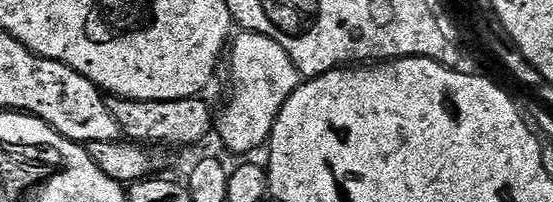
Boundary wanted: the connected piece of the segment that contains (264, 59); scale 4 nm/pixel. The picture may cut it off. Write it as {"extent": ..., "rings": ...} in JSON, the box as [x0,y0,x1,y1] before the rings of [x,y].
{"extent":[218,31,302,152],"rings":[[[241,31],[231,45],[230,56],[231,52],[232,97],[229,98],[228,105],[218,112],[218,136],[220,132],[221,142],[232,152],[252,152],[255,148],[263,149],[267,145],[268,137],[272,134],[272,127],[282,106],[294,94],[294,90],[300,87],[302,77],[292,59],[286,54],[286,50],[282,50],[278,42],[257,32]]]}

